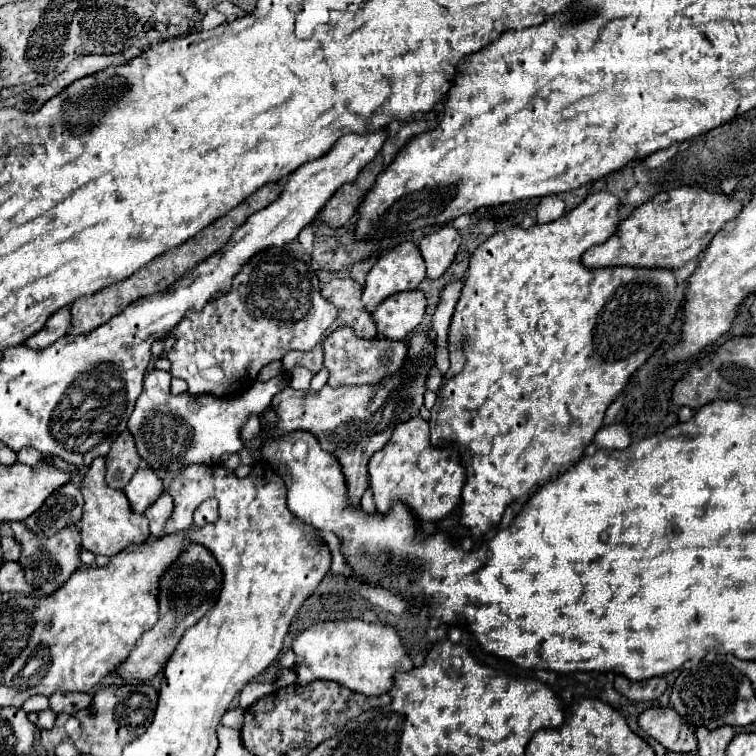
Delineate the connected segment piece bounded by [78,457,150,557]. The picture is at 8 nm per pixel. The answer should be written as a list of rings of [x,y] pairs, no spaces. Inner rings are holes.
[[[98,457],[90,463],[90,467],[86,469],[86,475],[82,479],[82,495],[84,495],[84,515],[78,523],[80,535],[82,535],[82,545],[84,549],[92,551],[94,555],[106,555],[106,557],[114,557],[116,553],[120,553],[122,549],[126,549],[132,543],[142,543],[150,537],[148,531],[148,519],[144,515],[138,515],[130,509],[128,499],[122,491],[114,491],[106,485],[104,481],[104,457]]]

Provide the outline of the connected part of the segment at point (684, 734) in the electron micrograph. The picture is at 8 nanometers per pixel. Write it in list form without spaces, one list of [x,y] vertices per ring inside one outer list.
[[[672,707],[646,709],[638,719],[640,729],[654,737],[668,751],[688,753],[696,749],[694,727],[690,727]]]

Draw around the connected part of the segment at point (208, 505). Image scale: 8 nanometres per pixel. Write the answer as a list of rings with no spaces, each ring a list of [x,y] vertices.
[[[206,499],[196,509],[192,527],[204,527],[206,523],[214,523],[214,521],[218,521],[218,503],[216,503],[216,499]]]

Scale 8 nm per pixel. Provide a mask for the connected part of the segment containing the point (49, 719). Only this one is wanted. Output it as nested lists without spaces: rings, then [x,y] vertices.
[[[46,709],[46,711],[40,711],[40,713],[28,713],[28,719],[34,721],[34,725],[38,725],[38,729],[46,729],[46,727],[54,725],[56,715],[50,709]]]

